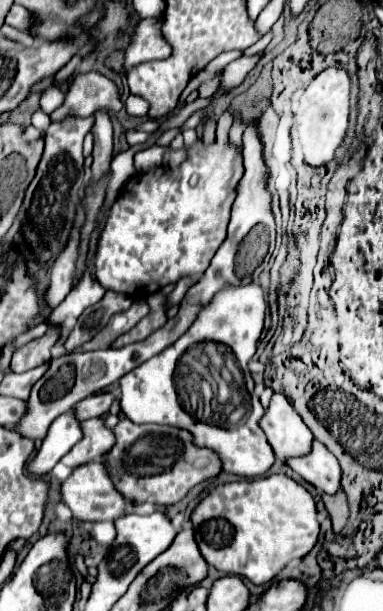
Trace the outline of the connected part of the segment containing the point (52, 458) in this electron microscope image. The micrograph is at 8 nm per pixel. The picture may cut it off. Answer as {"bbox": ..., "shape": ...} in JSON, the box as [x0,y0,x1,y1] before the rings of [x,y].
{"bbox":[28,409,84,477],"shape":[[[74,409],[58,415],[50,425],[48,435],[44,437],[38,455],[28,467],[30,473],[40,475],[40,477],[46,475],[82,437],[84,433],[80,427],[80,419],[74,415]]]}

